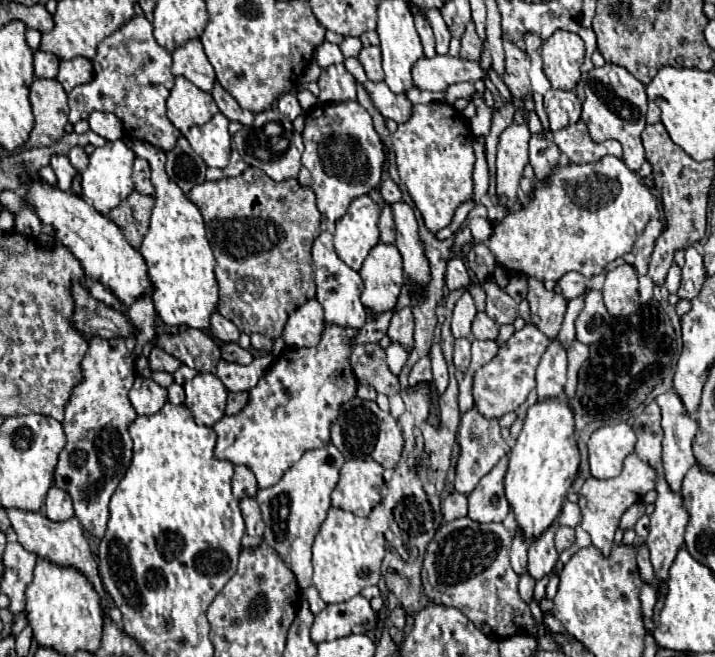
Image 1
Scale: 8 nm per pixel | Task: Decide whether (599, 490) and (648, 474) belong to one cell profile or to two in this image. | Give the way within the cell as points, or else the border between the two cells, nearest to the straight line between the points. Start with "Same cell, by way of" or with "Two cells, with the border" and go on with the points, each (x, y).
Same cell, by way of (623, 484)

